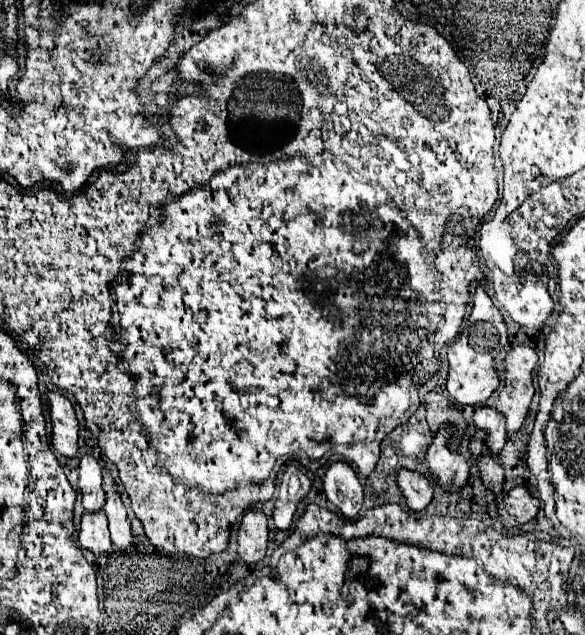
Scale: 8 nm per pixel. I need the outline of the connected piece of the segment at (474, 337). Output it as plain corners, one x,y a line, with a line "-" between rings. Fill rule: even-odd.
479,285
473,293
473,309
469,315
469,323
447,351
449,359
447,391
459,405
481,405
497,389
499,377
495,373
493,359
505,343
507,343
507,325
501,317
501,311
493,305
491,297

